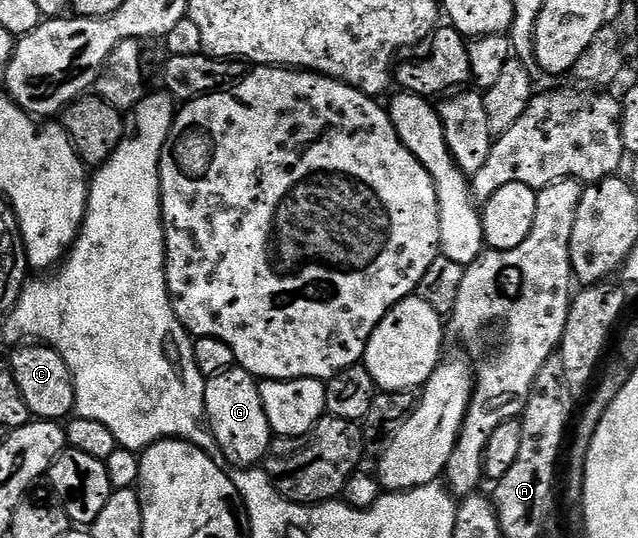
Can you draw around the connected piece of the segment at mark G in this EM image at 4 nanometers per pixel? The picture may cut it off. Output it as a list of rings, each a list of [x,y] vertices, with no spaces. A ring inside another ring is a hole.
[[[233,368],[218,372],[205,381],[204,417],[208,420],[217,451],[221,455],[224,453],[225,463],[233,462],[231,465],[236,468],[256,468],[263,463],[274,435],[270,420],[266,420],[266,408],[262,408],[260,382],[249,370]]]

